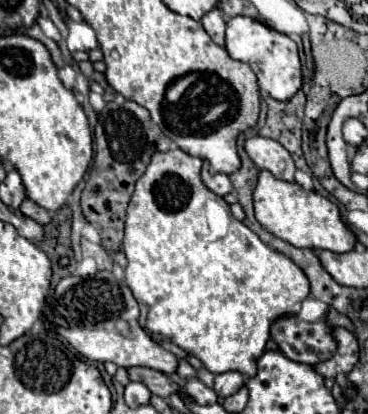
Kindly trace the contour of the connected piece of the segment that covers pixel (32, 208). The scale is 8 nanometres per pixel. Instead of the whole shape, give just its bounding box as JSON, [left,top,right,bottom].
[19,199,51,225]

